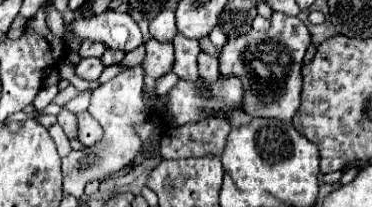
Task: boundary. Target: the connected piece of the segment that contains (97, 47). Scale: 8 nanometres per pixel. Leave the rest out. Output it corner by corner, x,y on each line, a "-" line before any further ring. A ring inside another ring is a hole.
82,41
78,55
80,57
100,57
106,51
106,47
102,43
94,43
94,41

